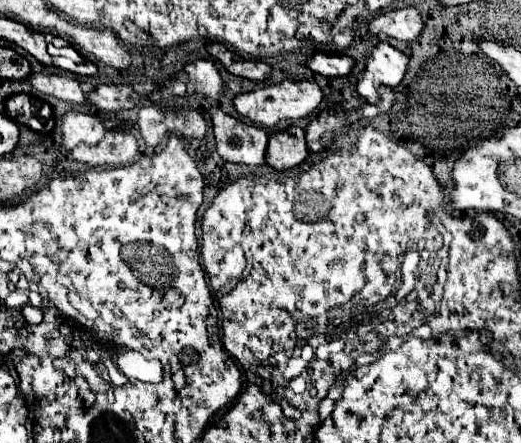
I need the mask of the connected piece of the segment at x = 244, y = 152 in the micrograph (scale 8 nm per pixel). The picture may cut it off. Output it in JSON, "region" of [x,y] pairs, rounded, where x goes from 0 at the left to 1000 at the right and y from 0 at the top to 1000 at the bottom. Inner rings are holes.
{"region":[[[407,239],[399,253],[407,262],[415,339],[434,366],[476,375],[507,370],[514,302],[503,289],[445,266],[441,257],[430,257],[415,239]]]}

